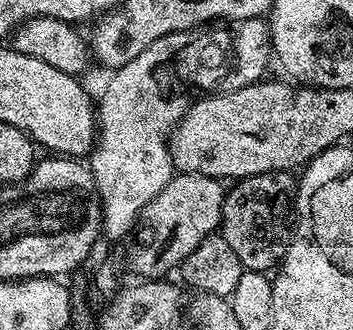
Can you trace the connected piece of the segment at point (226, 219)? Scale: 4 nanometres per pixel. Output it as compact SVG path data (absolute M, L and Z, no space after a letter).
M293 172L261 173L241 178L229 186L222 208L220 235L236 251L243 270L266 273L277 270L290 250L296 177Z

